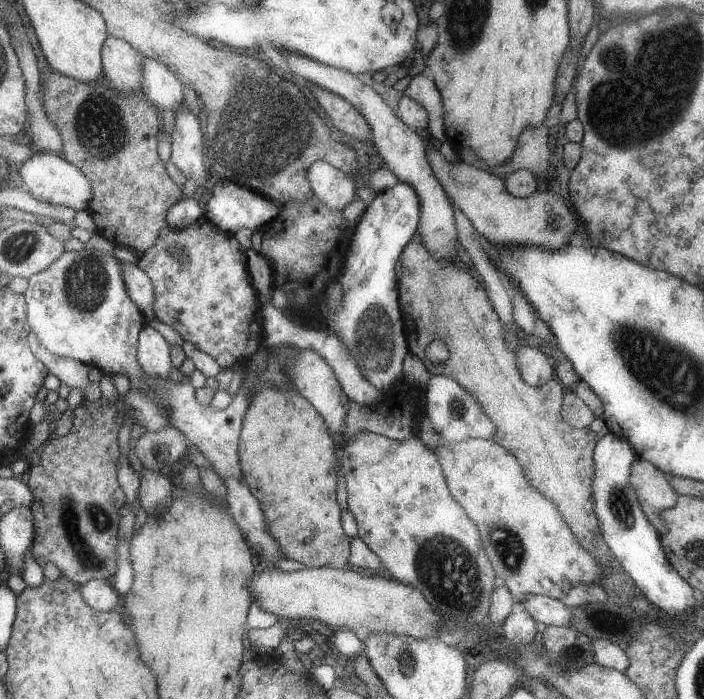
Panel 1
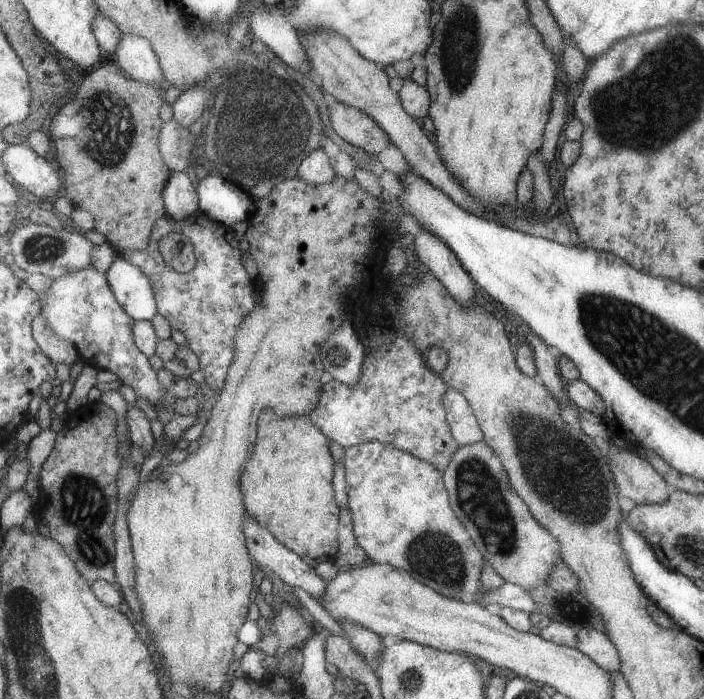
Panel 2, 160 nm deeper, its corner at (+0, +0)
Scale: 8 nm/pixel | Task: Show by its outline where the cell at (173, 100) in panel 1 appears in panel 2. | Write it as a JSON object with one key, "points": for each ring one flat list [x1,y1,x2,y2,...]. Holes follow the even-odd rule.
{"points":[[123,35,116,50,118,65,131,78,157,85,166,80,164,68,152,42,139,35]]}

